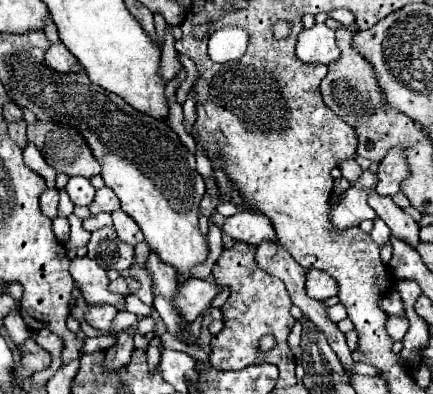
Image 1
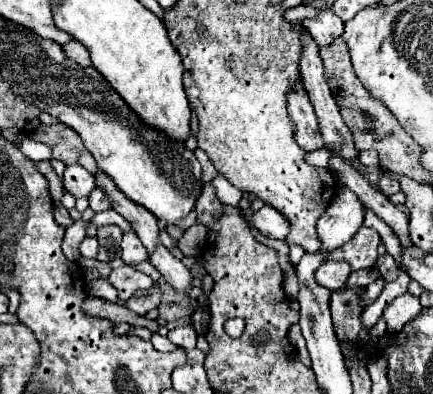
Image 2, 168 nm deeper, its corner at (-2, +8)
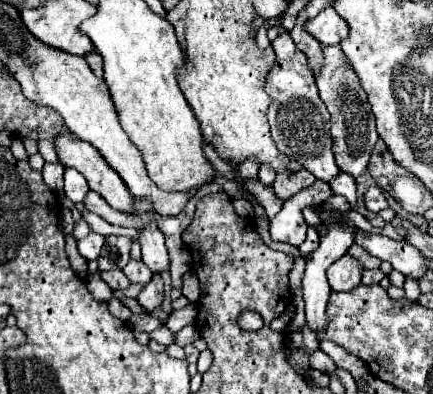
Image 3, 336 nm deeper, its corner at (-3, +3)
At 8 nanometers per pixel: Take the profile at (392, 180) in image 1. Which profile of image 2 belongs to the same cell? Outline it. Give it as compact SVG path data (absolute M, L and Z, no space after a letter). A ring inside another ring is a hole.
M382 172L382 174L380 174L378 186L380 186L380 192L382 192L384 196L392 196L392 194L400 192L400 184L398 184L398 180L392 178L388 172Z

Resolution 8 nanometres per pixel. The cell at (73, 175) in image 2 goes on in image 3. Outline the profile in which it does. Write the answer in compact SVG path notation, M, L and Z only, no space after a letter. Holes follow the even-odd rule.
M65 169L65 197L73 203L81 203L85 193L89 191L89 185L85 177L77 169Z

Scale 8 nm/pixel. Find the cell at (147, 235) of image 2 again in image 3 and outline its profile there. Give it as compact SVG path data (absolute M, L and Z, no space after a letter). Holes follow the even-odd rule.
M69 131L59 133L59 135L53 139L53 143L55 143L55 149L57 149L57 155L59 155L61 165L77 169L77 171L87 179L89 187L91 187L93 191L97 191L113 209L123 211L123 213L131 213L131 211L133 211L133 199L131 199L131 193L129 193L127 185L123 183L123 179L119 177L119 173L115 173L115 169L111 169L111 167L107 165L107 161L103 159L103 155L101 155L93 145L77 139L77 137L75 137L73 133L69 133Z

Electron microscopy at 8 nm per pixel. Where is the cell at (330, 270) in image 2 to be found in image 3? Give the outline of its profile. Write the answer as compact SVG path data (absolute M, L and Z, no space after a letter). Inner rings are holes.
M347 253L327 269L327 279L333 291L351 291L361 283L361 273L361 263Z

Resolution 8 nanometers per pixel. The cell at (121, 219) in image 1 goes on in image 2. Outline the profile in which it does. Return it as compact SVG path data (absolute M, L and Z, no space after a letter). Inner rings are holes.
M134 230L124 232L120 248L122 248L122 260L124 260L126 264L136 264L136 262L148 260L146 248L142 246L142 242L138 240L138 234L136 234Z

